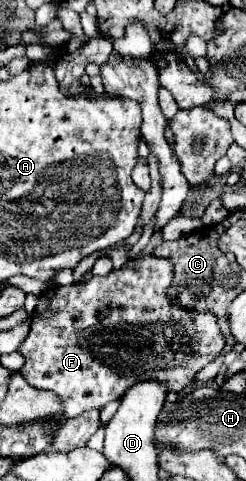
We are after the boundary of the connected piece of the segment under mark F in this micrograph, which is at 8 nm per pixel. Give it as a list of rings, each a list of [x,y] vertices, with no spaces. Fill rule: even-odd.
[[[148,255],[148,257],[138,257],[134,261],[128,261],[122,269],[114,269],[110,271],[106,277],[100,277],[100,275],[94,275],[90,281],[86,283],[74,283],[74,285],[68,285],[68,287],[54,287],[50,289],[52,291],[46,291],[42,293],[40,297],[40,303],[38,303],[38,313],[32,317],[32,327],[30,327],[30,335],[26,337],[26,341],[22,343],[22,347],[18,349],[24,357],[26,357],[26,363],[24,367],[20,369],[20,375],[34,387],[38,389],[50,389],[54,391],[62,403],[64,403],[64,409],[66,409],[66,415],[68,417],[78,417],[80,413],[88,411],[88,409],[102,409],[106,403],[110,401],[118,401],[132,385],[136,385],[138,381],[150,381],[150,379],[156,379],[160,383],[166,385],[168,391],[172,393],[182,393],[188,385],[192,385],[196,381],[196,375],[208,365],[214,361],[216,355],[220,355],[220,351],[224,349],[226,345],[226,337],[224,333],[220,331],[218,327],[218,321],[216,321],[216,315],[212,311],[196,311],[196,309],[186,309],[182,307],[176,297],[172,299],[168,295],[168,289],[172,287],[172,277],[174,277],[174,267],[168,259],[162,259],[162,257],[154,257],[154,255]]]

